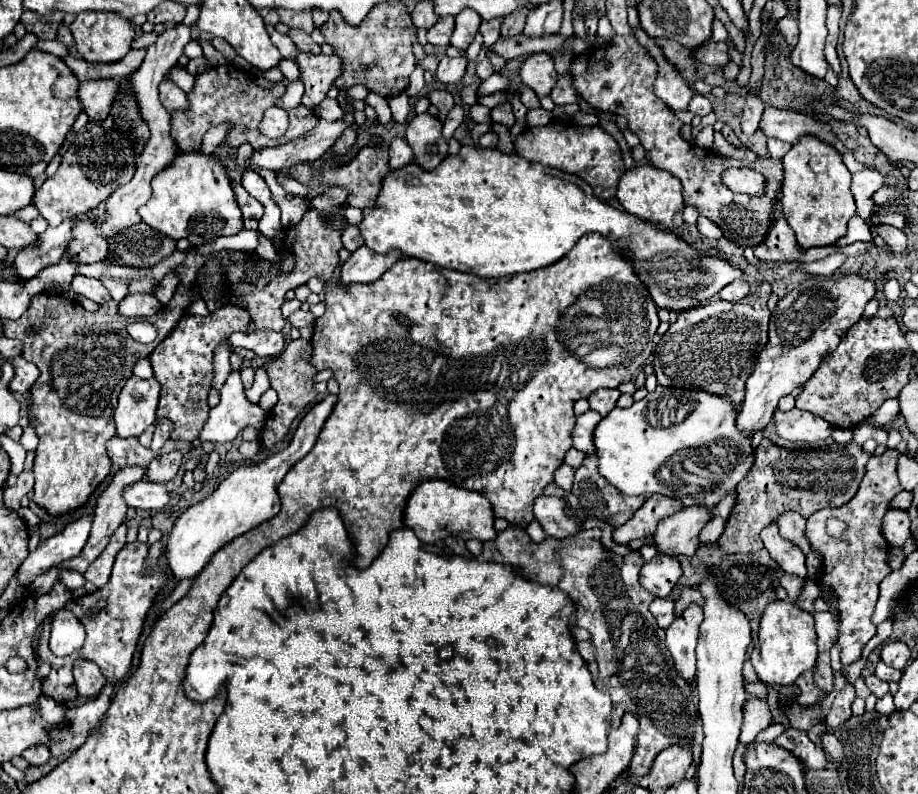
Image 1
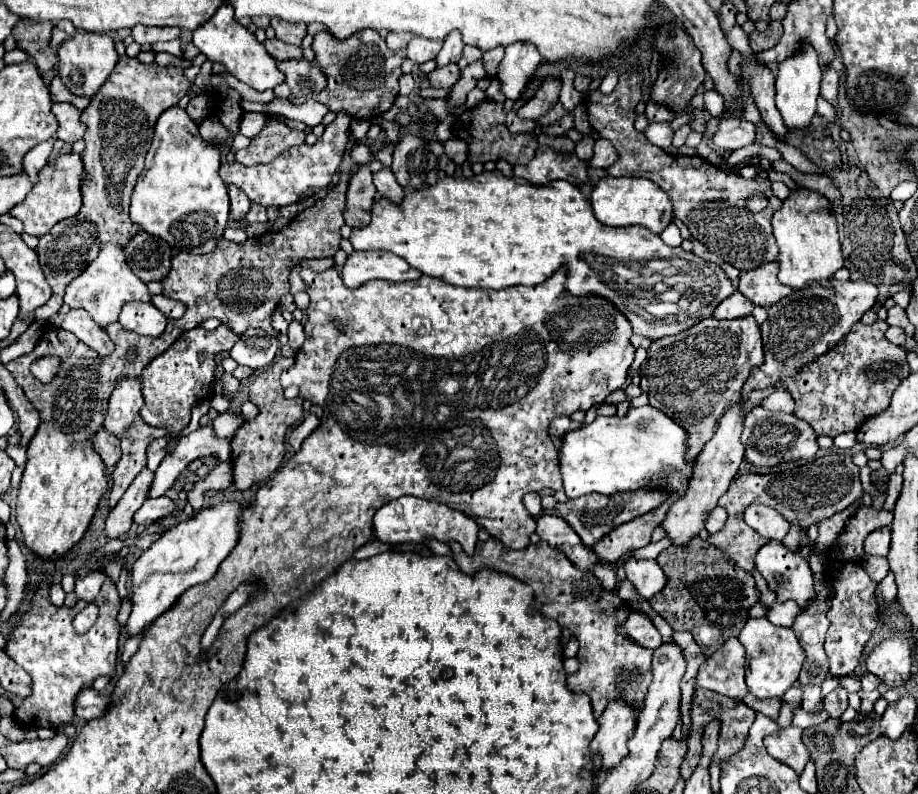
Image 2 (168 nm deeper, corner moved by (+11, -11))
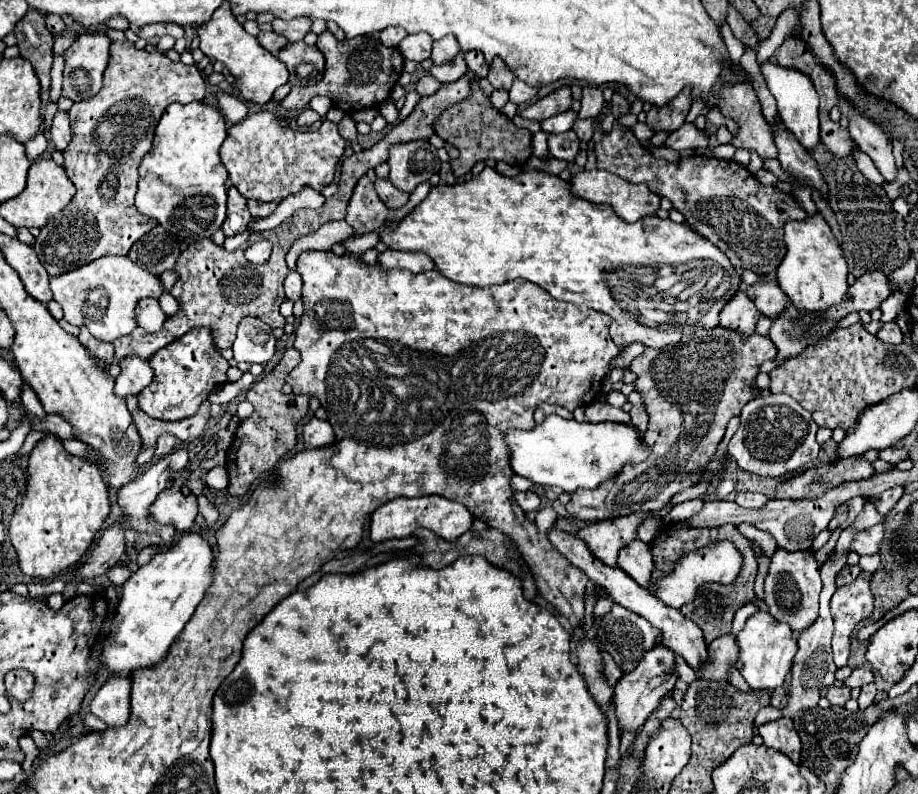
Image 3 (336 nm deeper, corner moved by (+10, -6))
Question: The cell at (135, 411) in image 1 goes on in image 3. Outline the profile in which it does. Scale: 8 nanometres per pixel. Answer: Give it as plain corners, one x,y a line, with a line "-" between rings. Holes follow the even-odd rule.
127,356
121,360
121,374
115,380
115,394
127,398
129,394
139,394
153,378
153,370
147,360

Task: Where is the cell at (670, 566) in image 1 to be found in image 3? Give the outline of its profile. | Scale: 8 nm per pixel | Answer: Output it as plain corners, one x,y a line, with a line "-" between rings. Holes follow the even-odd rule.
641,540
629,542
625,548
619,550
617,566
627,572
639,586
647,586
651,582
653,558
649,554
649,544

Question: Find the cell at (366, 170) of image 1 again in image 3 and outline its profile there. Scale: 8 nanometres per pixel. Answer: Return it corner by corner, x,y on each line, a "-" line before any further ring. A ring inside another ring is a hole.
367,176
361,178
347,206
347,216
345,216
347,224
357,234
367,234
385,226
389,218
391,218
391,210
387,210
381,198
377,198
373,182

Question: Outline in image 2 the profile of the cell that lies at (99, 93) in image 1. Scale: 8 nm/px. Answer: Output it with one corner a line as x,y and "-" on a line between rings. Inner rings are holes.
58,103
52,107
52,113
56,115
56,119
60,123
60,129
56,131
58,139
62,139
66,143
74,143
84,137
88,127
82,123
82,119
80,119
82,111
78,107
74,107
72,103

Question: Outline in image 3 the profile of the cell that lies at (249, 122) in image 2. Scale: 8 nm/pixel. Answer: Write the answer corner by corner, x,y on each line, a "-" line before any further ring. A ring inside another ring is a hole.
261,110
249,114
245,120
233,124
221,146
221,162
225,164
233,186
249,200
271,202
283,200
305,186
321,192
333,182
335,164
345,152
345,140
339,136
337,126
329,120
321,124
321,130
307,131
303,134
291,128
283,128
279,118

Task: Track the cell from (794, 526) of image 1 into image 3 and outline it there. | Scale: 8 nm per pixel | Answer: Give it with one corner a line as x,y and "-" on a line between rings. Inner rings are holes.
747,490
747,492
737,492
735,502
743,508
761,508
761,506
765,506
767,498
763,494
755,494
755,492

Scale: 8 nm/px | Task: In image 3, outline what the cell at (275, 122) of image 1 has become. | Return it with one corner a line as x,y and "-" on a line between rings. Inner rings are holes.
293,42
293,44
287,44
277,56
289,70
289,84
291,86
311,86
323,76
325,58
317,46
307,46
305,42
-
303,62
313,66
313,72
309,76
297,74
297,66

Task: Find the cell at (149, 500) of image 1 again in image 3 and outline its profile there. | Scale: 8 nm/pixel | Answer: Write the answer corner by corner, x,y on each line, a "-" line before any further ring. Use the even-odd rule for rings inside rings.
175,484
159,494
155,504
151,506
151,514
157,516
161,524
173,524
181,534
193,528
193,522
199,514
197,510
197,496
185,496
181,488

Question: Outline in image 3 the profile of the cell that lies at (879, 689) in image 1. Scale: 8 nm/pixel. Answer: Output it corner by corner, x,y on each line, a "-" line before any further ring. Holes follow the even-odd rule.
867,684
861,688
861,694
859,694
859,710
865,710
867,706
873,704
873,698
875,698
875,684

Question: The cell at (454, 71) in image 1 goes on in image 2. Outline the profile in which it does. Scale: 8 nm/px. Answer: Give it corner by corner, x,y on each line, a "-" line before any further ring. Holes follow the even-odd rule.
446,65
446,67
436,67
434,71
428,73
428,81
430,81
430,87
434,89
450,89
456,85
460,77
460,69
458,65

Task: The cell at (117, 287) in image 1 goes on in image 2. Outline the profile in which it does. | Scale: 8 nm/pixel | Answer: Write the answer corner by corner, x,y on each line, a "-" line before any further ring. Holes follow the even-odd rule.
104,243
100,247
98,257
88,263
88,267
84,269
82,275
78,275
66,289
64,295
64,303
68,303
72,309
82,307
86,309
92,319
96,319
96,323
100,323
100,327
106,327
108,323
114,323
118,319
120,307
124,303
130,301
150,301
150,293
146,289
146,285
136,279
136,275
130,271
122,247
118,247
116,243

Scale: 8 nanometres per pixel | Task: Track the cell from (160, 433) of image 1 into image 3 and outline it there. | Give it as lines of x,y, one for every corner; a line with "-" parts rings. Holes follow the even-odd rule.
171,434
159,436
159,440
157,440
157,450
155,450
155,460
165,458
165,456
171,454
173,450
177,450
179,446
181,446
181,440
179,440
179,438
175,438
175,436
171,436

